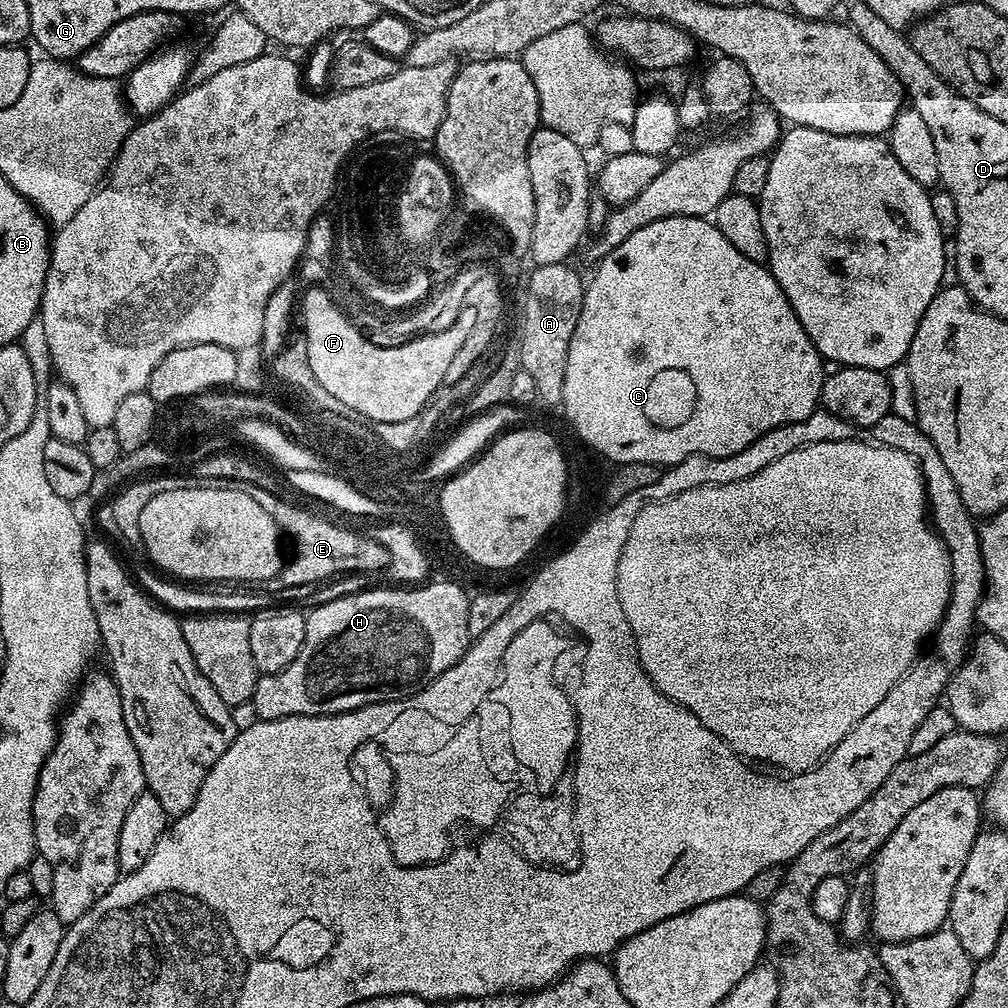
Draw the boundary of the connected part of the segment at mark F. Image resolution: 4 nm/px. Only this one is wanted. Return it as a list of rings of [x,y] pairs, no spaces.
[[[320,286],[304,293],[302,337],[310,354],[310,370],[320,376],[335,402],[360,408],[367,416],[381,416],[383,423],[402,422],[415,415],[444,382],[444,375],[474,327],[475,310],[464,307],[454,324],[438,333],[416,335],[392,348],[372,345],[344,315],[331,295]]]

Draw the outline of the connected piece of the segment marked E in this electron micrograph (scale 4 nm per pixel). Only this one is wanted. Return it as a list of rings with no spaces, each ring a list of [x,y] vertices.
[[[238,481],[235,488],[242,490],[242,494],[250,494],[266,514],[270,514],[280,525],[285,533],[288,532],[296,539],[296,557],[285,563],[278,573],[281,580],[288,588],[300,588],[303,584],[316,584],[319,580],[328,580],[339,572],[376,572],[387,569],[390,562],[385,557],[384,551],[366,540],[357,539],[356,536],[348,535],[348,532],[336,531],[336,528],[328,528],[324,523],[324,516],[318,514],[311,516],[309,509],[295,508],[287,504],[282,498],[264,490],[262,486],[251,484],[248,481]]]

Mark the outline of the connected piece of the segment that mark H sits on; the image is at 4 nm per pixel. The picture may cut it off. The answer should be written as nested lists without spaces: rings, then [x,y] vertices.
[[[444,580],[438,581],[437,584],[432,583],[428,582],[423,586],[372,588],[369,592],[356,592],[353,596],[340,596],[337,600],[328,600],[325,604],[318,605],[312,613],[309,611],[304,618],[306,634],[298,658],[294,658],[294,662],[290,662],[290,666],[286,666],[282,671],[263,673],[256,681],[250,702],[254,706],[257,717],[261,720],[277,720],[287,716],[336,716],[340,712],[352,712],[356,708],[378,702],[390,702],[391,700],[404,702],[422,691],[427,684],[438,679],[443,672],[450,670],[450,666],[454,666],[462,658],[462,654],[470,643],[469,626],[466,624],[470,600],[456,584],[447,584]]]

